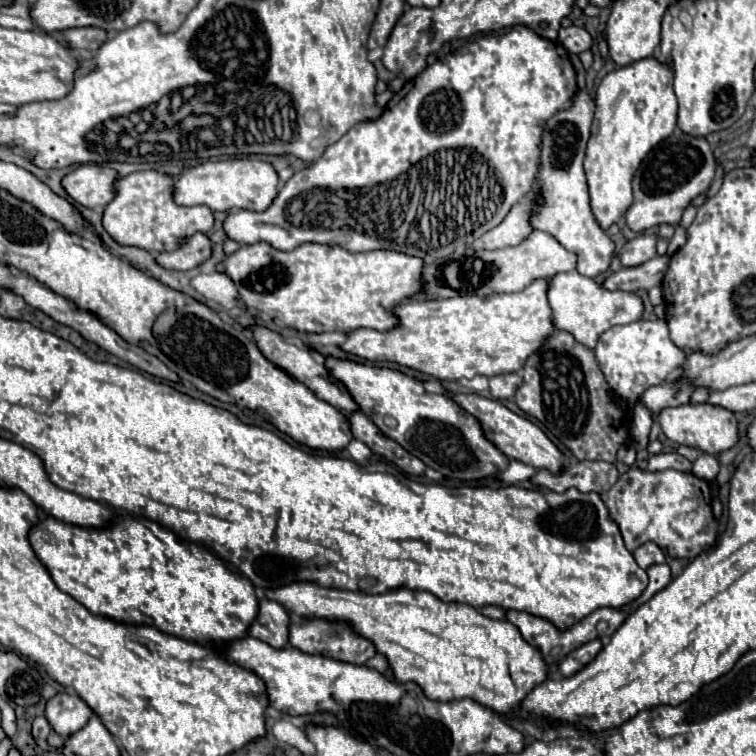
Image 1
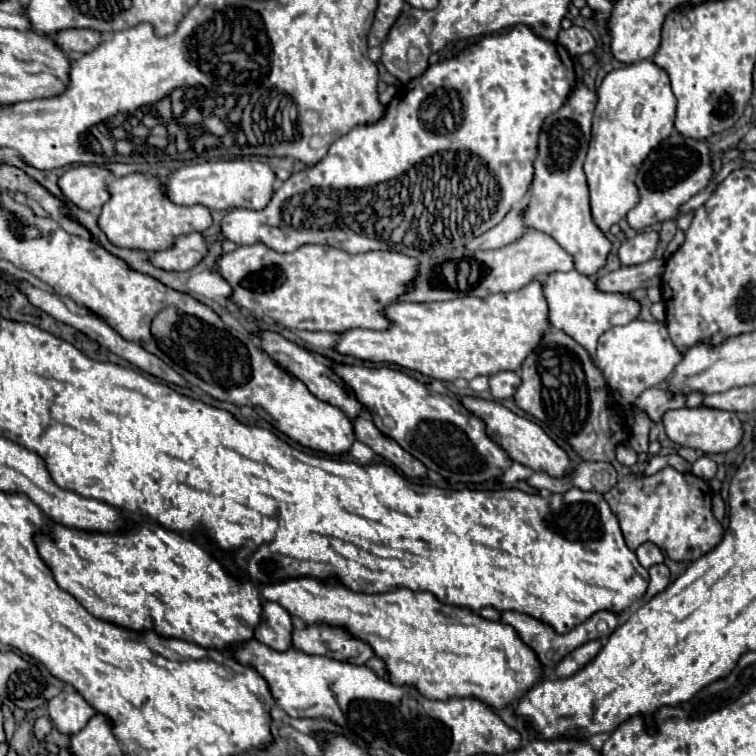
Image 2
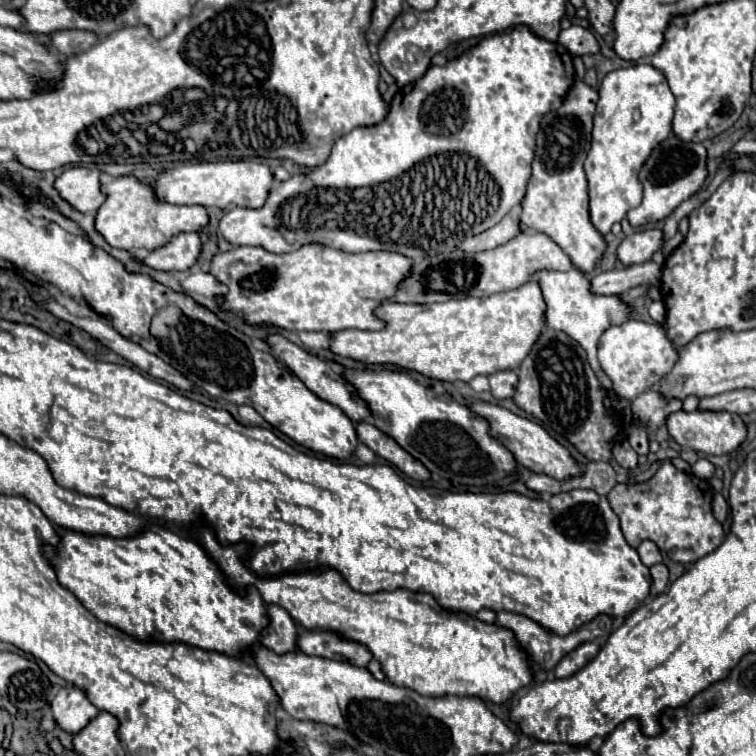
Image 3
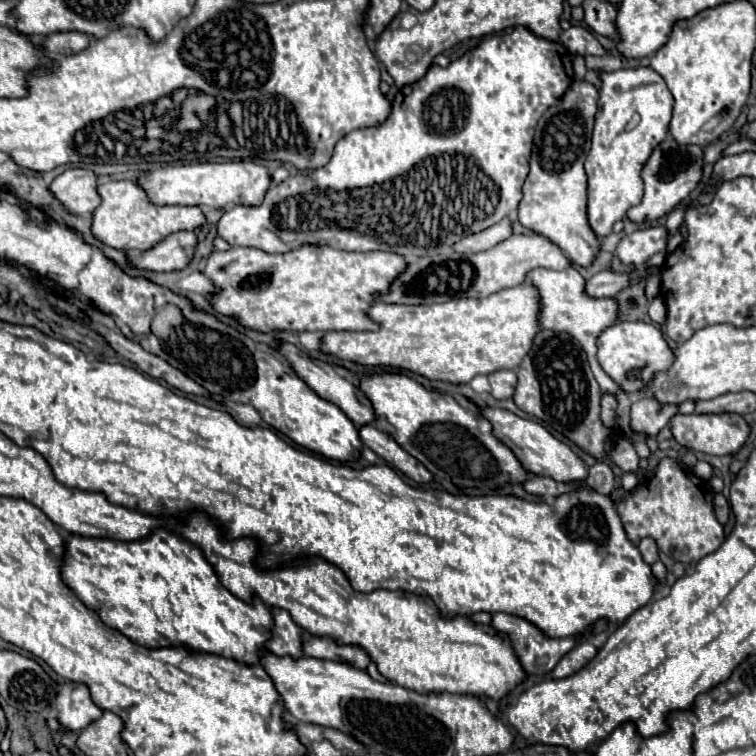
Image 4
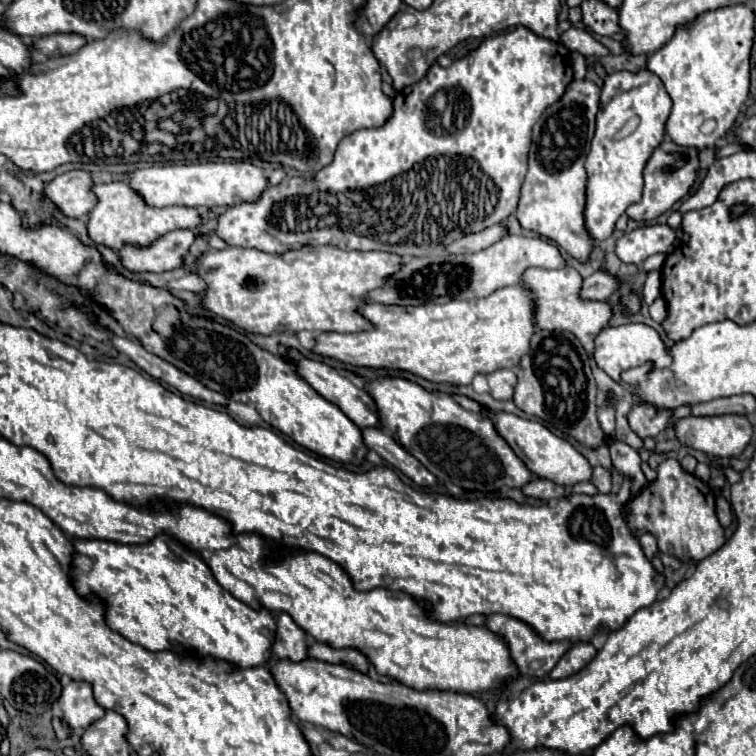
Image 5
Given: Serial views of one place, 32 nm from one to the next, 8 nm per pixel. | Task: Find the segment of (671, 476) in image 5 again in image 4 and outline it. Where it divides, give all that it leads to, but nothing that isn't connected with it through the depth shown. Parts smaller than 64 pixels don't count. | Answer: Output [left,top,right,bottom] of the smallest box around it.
[610,458,726,564]

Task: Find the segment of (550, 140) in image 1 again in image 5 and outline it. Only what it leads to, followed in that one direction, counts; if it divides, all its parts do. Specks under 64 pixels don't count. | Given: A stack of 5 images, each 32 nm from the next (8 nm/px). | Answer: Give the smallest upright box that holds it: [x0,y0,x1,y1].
[516,80,600,262]

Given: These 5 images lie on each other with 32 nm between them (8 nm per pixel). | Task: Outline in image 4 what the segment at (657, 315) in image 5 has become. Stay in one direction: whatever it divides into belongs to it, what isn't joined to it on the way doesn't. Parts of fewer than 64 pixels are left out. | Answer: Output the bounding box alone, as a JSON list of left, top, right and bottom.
[648,298,666,324]

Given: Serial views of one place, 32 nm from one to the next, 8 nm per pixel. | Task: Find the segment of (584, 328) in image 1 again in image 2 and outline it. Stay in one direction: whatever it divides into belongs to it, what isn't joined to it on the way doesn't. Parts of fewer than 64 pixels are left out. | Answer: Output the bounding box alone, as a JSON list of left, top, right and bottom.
[542,272,640,358]

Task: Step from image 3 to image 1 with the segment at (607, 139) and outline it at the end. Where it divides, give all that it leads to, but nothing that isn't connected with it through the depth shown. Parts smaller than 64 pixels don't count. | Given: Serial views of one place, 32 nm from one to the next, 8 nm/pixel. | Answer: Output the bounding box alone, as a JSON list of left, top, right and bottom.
[584,56,678,230]

